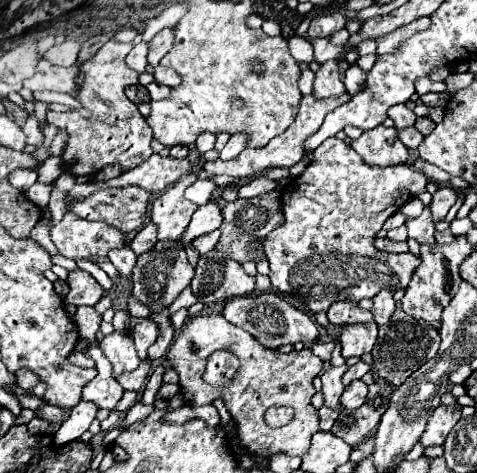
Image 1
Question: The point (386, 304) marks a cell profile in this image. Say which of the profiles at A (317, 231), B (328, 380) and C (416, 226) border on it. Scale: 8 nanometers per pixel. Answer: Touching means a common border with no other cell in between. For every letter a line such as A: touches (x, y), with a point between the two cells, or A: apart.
A: touches (382, 290)
B: apart
C: apart

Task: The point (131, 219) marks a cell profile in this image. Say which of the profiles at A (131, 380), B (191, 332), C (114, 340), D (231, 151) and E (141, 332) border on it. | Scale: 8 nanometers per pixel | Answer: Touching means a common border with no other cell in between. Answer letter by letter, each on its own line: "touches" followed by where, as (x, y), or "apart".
A: apart
B: apart
C: apart
D: apart
E: apart

